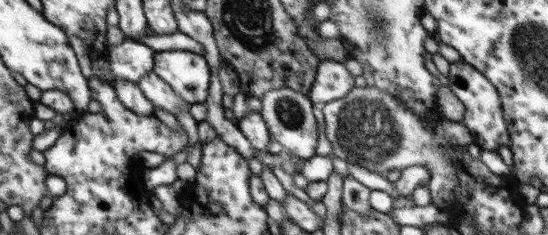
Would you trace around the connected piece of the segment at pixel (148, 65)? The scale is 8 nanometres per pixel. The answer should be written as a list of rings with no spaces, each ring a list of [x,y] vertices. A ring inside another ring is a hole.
[[[125,39],[109,48],[109,62],[113,79],[138,84],[140,78],[154,69],[155,52],[141,42]]]

